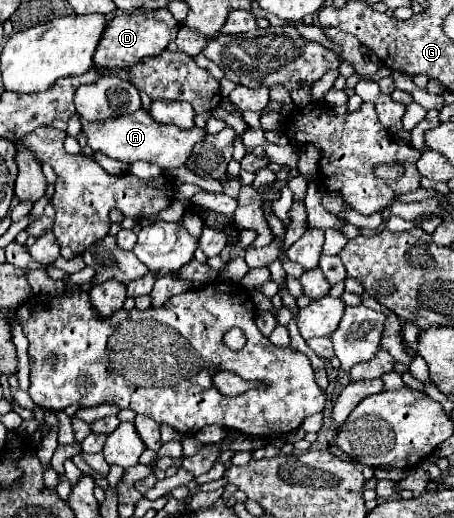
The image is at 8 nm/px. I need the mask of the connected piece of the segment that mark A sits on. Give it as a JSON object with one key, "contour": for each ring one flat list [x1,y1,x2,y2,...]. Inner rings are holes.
{"contour":[[144,109,132,113,130,117,118,117,114,121,106,121,100,125,92,125,88,121,86,123,82,121,82,125,88,135,88,145,94,151,102,151,104,155,124,161,124,163,148,161,148,163,158,165,160,169,186,165,186,161,192,155,192,147,206,137,206,129,194,127,190,131,180,131,180,129,174,129,174,125,162,125,154,121]]}

